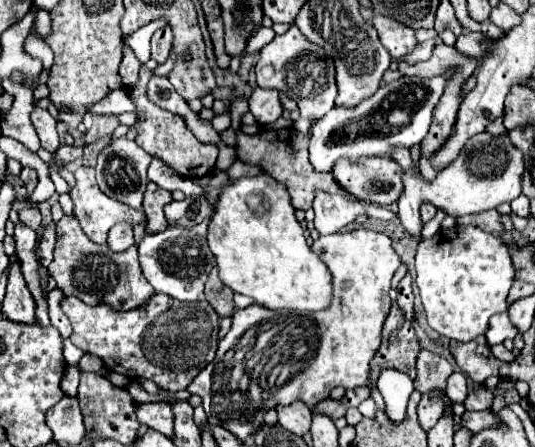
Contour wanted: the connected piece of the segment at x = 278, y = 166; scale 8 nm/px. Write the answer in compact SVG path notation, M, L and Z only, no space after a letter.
M295 127L263 131L263 133L255 135L255 141L237 141L235 151L237 151L239 161L259 165L271 177L281 181L287 187L295 209L303 209L303 211L311 209L313 199L315 199L315 191L327 191L327 193L337 193L337 195L349 197L349 193L345 193L345 189L341 189L341 185L337 185L333 171L317 173L313 169L313 165L309 165L309 133L303 135Z

